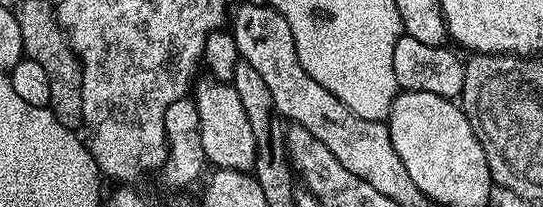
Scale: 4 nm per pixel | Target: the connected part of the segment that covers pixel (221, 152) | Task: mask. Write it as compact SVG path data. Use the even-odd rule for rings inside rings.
M200 81L195 85L195 100L199 107L199 131L203 135L206 162L218 169L252 170L257 158L255 131L251 131L251 121L247 119L247 111L243 111L239 91L224 81Z

